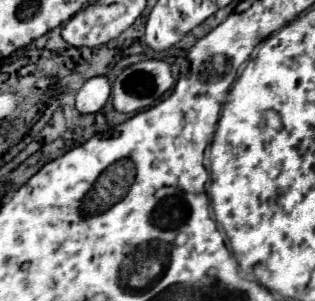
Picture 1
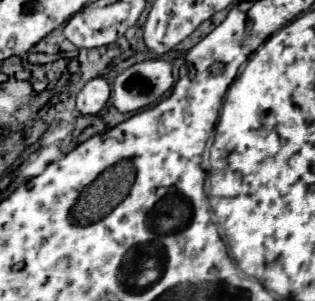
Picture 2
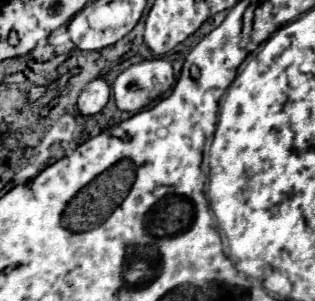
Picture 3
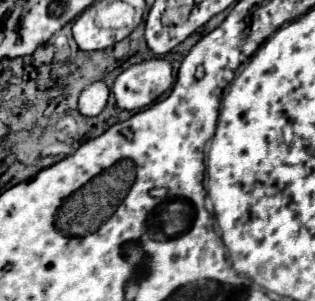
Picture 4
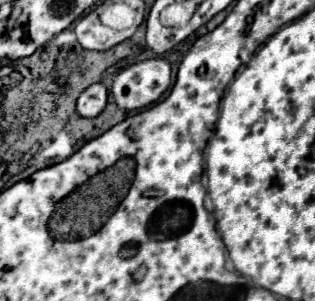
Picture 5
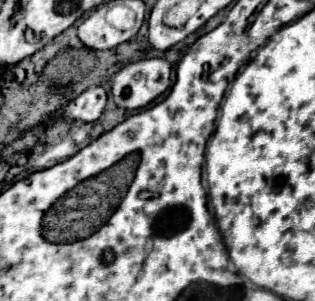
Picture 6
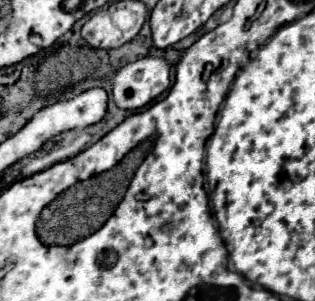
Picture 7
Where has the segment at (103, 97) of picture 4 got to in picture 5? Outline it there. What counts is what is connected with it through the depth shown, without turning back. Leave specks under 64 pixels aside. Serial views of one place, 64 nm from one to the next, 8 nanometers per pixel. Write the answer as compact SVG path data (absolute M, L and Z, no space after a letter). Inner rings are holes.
M92 84L78 96L76 112L82 118L96 118L104 110L106 98L108 98L108 92L106 92L104 84Z

